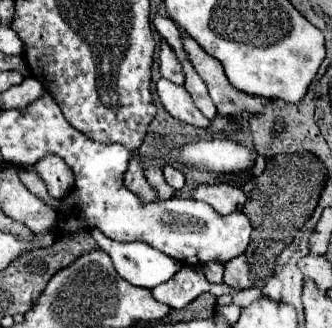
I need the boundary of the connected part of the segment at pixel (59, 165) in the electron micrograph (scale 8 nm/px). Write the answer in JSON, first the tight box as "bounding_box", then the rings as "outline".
{"bounding_box":[34,155,74,199],"outline":[[[46,155],[34,167],[36,167],[38,175],[44,179],[44,183],[48,187],[48,193],[52,197],[62,199],[74,187],[74,173],[72,173],[72,169],[60,157]]]}

